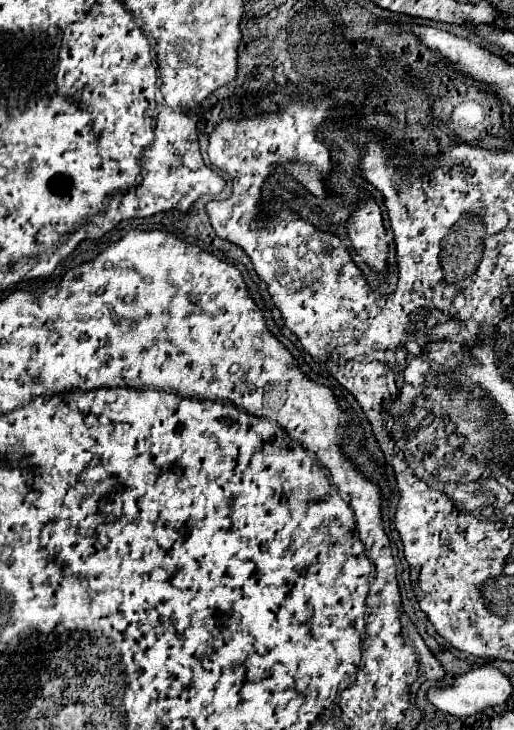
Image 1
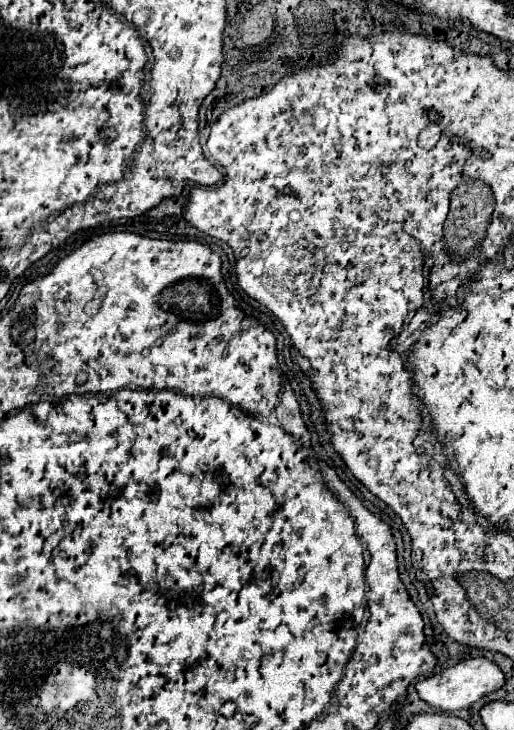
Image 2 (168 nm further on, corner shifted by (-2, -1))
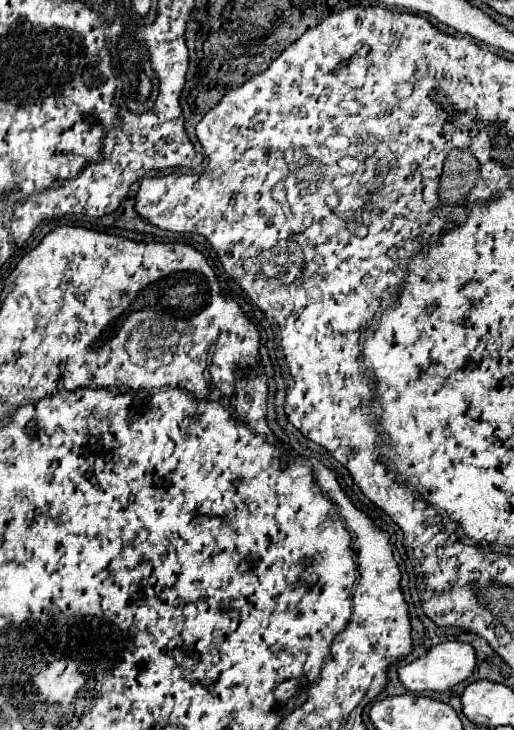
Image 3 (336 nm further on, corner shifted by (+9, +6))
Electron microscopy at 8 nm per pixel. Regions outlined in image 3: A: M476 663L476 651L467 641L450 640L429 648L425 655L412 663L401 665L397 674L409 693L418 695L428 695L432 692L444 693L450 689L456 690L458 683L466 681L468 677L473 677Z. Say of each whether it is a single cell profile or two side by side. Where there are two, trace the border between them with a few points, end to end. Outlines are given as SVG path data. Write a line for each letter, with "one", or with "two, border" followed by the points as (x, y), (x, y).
A: one

